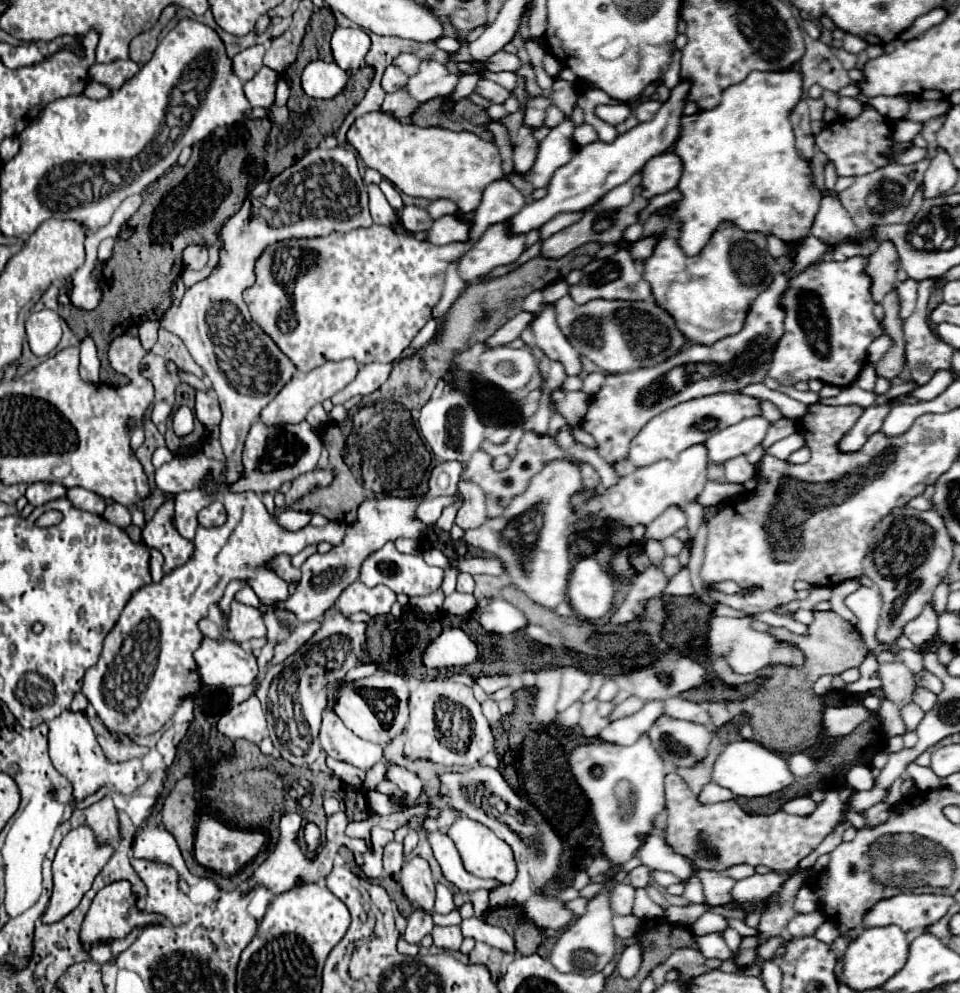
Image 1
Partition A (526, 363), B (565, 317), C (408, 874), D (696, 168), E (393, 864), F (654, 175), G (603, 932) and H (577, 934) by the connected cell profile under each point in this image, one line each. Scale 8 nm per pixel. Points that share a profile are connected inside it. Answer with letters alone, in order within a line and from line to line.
A
B
C
D
E
F
G H

